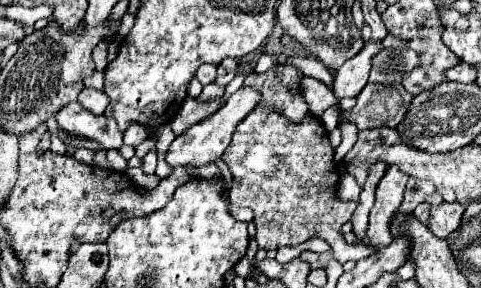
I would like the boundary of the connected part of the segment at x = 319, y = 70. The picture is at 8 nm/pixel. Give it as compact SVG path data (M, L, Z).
M289 56L287 64L293 64L297 68L303 70L305 76L313 76L317 80L321 80L323 84L331 84L333 76L329 74L329 70L325 68L325 64L321 64L317 58L301 58L301 56Z

